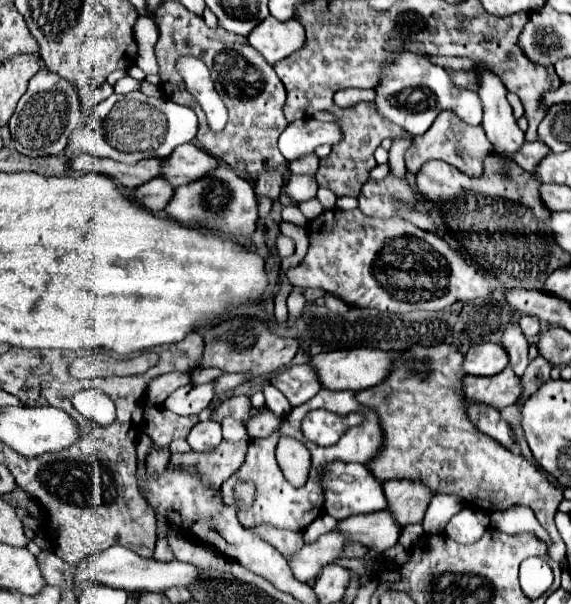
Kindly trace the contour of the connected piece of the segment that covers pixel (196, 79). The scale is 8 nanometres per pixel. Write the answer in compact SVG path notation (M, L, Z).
M181 57L177 67L185 81L187 91L197 99L197 103L205 111L209 129L219 133L227 123L227 109L223 105L223 99L213 87L213 81L209 77L205 63L197 57Z

